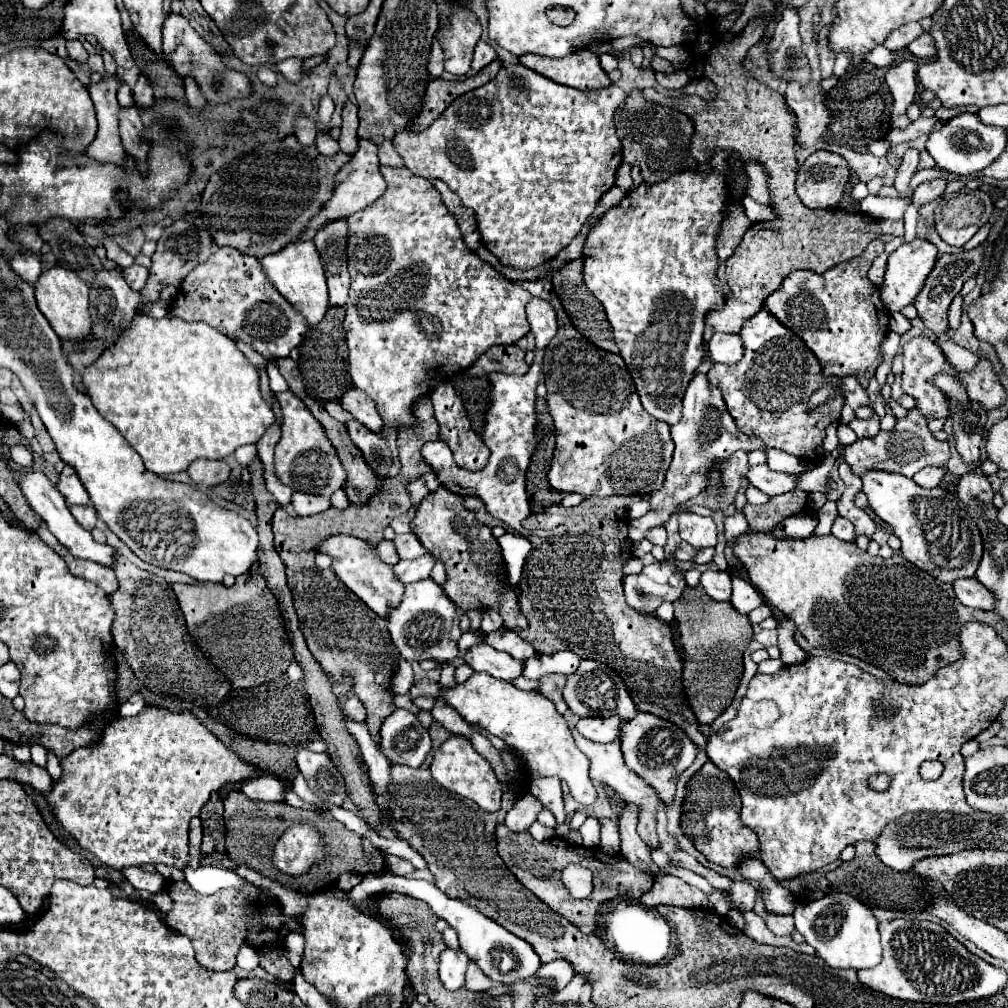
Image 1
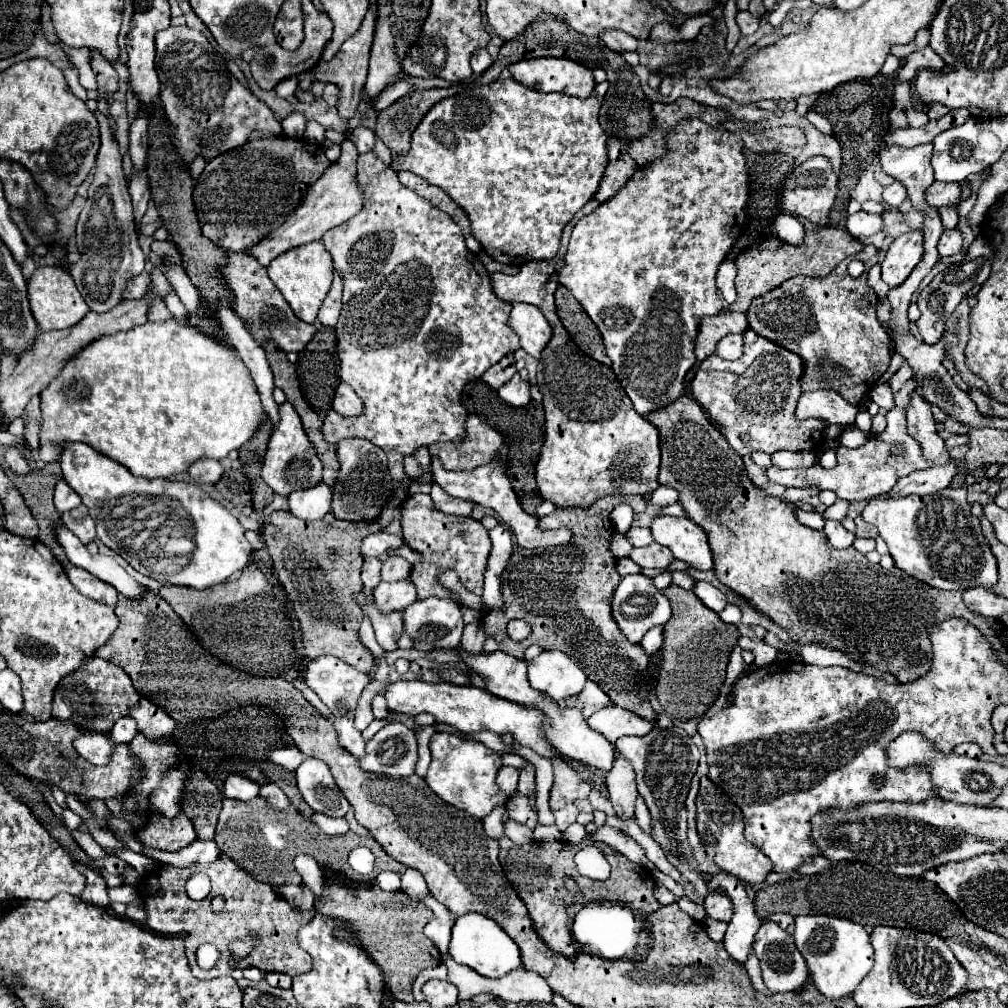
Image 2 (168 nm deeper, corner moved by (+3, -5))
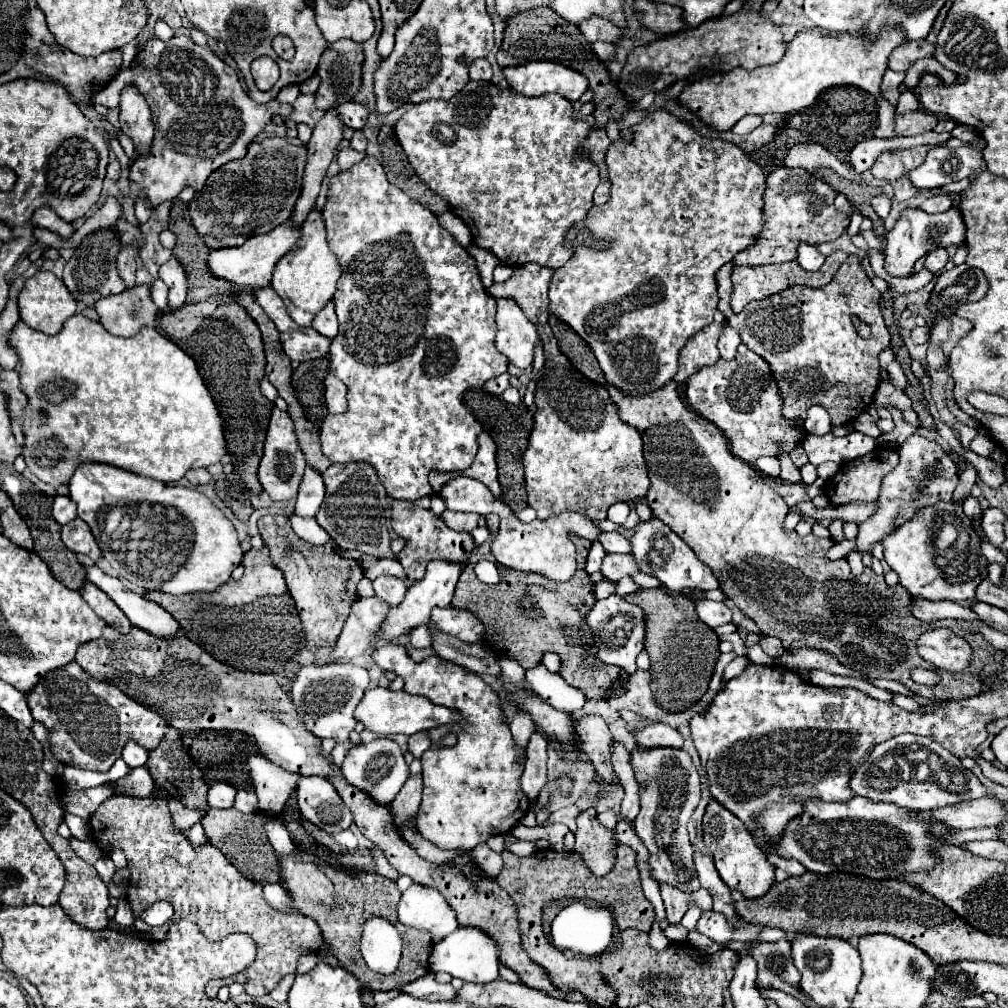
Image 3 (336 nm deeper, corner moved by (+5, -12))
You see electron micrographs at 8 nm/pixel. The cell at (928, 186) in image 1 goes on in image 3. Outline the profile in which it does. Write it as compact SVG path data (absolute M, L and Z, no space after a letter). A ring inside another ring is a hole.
M935 194L935 196L927 198L921 204L921 208L925 212L931 212L931 214L935 214L935 212L947 212L951 206L953 206L953 202L951 202L951 196L949 194Z

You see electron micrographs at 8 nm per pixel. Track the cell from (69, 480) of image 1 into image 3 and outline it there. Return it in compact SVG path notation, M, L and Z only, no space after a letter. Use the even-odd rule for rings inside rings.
M57 496L53 502L53 516L63 526L77 518L77 506L69 496Z

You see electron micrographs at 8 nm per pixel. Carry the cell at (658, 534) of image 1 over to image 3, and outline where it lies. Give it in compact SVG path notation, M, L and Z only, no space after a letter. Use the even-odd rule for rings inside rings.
M603 532L595 538L595 542L599 542L607 554L617 554L617 552L629 552L631 550L631 544L629 540L619 534L619 532Z

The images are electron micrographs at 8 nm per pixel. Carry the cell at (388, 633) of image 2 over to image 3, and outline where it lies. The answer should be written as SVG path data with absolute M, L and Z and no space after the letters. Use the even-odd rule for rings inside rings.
M383 644L373 652L373 660L383 668L391 670L397 676L403 678L405 686L403 690L407 694L417 694L429 698L433 704L453 708L461 714L461 720L451 724L451 726L439 726L429 730L429 738L433 740L431 748L423 752L421 764L423 764L423 800L417 812L417 828L423 838L433 842L435 846L443 850L473 850L477 844L483 844L487 838L497 836L497 834L507 834L515 824L529 812L531 802L521 790L519 778L523 774L523 762L521 758L525 752L517 750L517 744L513 742L511 730L507 726L507 718L501 710L501 702L497 692L493 692L491 686L483 682L481 676L465 672L459 666L453 666L451 662L441 660L439 656L430 656L422 662L413 662L411 656L407 654L405 646L401 644ZM455 732L459 736L457 746L442 747L438 744L439 738L445 734Z

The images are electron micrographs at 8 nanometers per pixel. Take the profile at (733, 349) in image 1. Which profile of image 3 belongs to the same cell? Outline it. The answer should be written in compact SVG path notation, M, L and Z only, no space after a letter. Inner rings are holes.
M729 324L723 326L721 330L721 336L719 336L719 354L723 360L731 360L735 358L735 352L737 352L737 346L741 344L741 336L739 332L735 332Z

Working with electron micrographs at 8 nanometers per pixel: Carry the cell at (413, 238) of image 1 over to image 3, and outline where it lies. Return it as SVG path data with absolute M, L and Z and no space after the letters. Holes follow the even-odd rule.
M365 156L359 164L355 164L351 170L339 172L329 180L327 188L327 202L323 206L323 218L327 224L327 240L329 248L337 254L339 264L343 268L343 276L337 284L337 294L333 298L335 310L339 316L339 334L331 342L331 352L329 352L329 372L343 380L347 384L347 412L345 414L327 414L323 424L321 424L321 446L323 454L333 462L333 464L349 464L349 462L367 462L375 468L379 482L385 486L387 494L391 498L399 500L409 500L415 502L423 496L431 496L431 484L427 482L427 476L431 470L437 472L461 472L471 466L475 460L475 454L479 450L477 436L483 430L481 424L475 420L475 416L467 410L463 404L463 392L467 388L483 386L487 380L503 374L509 366L507 358L495 350L495 298L487 294L487 290L481 284L479 272L475 270L475 260L469 256L463 246L455 242L455 238L439 226L437 216L427 210L423 204L415 202L409 198L403 190L387 182L383 166L373 158Z

